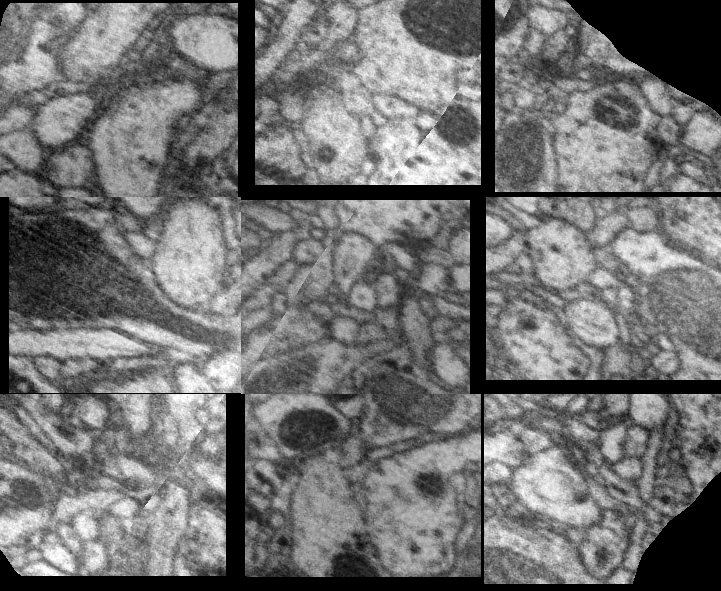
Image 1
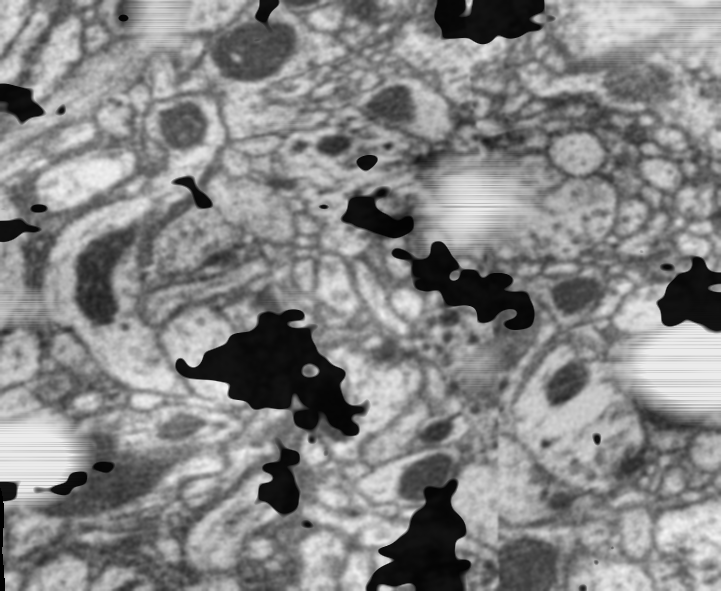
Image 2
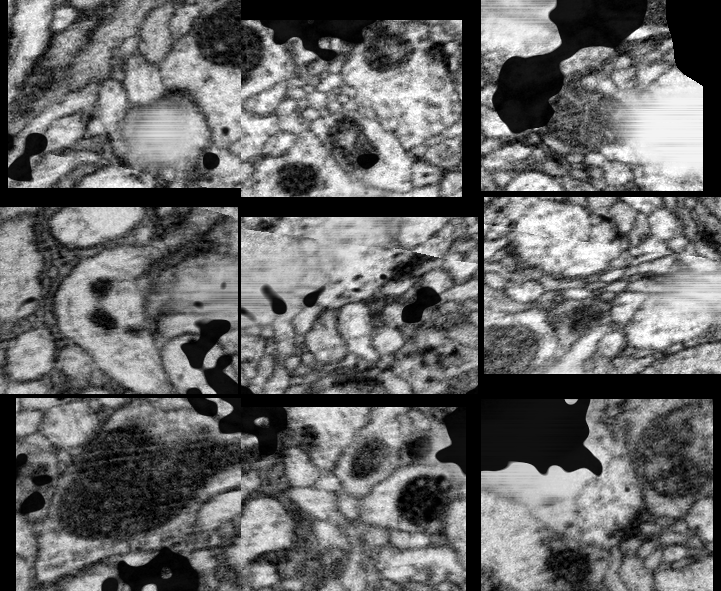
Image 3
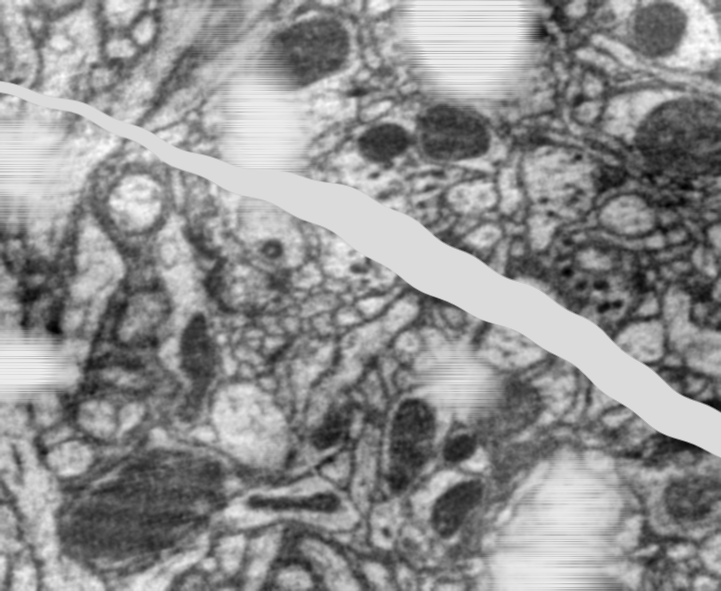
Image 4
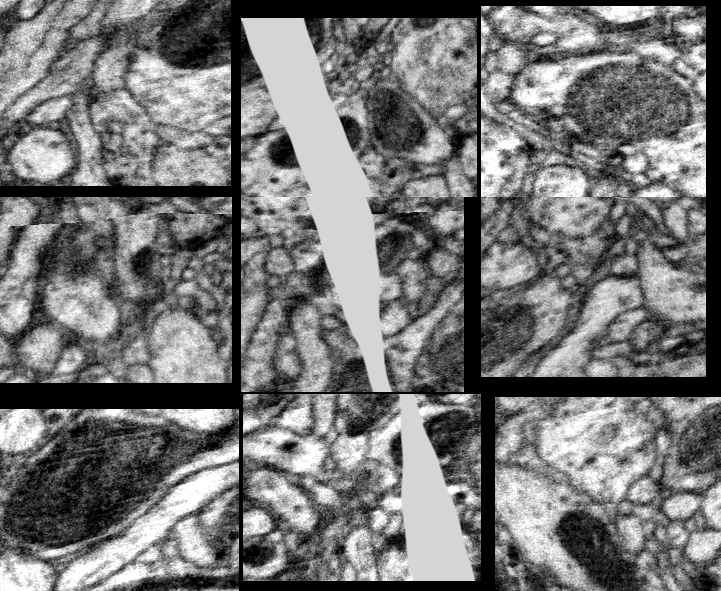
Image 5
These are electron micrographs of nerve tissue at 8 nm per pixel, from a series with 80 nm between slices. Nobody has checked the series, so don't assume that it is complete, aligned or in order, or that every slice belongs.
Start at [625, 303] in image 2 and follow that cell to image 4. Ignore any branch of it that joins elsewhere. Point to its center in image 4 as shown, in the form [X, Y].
[702, 350]

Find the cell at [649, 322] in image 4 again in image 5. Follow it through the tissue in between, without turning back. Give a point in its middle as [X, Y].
[607, 453]

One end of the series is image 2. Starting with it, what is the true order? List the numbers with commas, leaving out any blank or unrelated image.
2, 3, 1, 5, 4

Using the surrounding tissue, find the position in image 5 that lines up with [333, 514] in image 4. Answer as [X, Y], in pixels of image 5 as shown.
[293, 456]

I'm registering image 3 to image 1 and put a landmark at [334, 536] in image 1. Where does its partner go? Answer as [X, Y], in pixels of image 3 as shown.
[529, 550]

